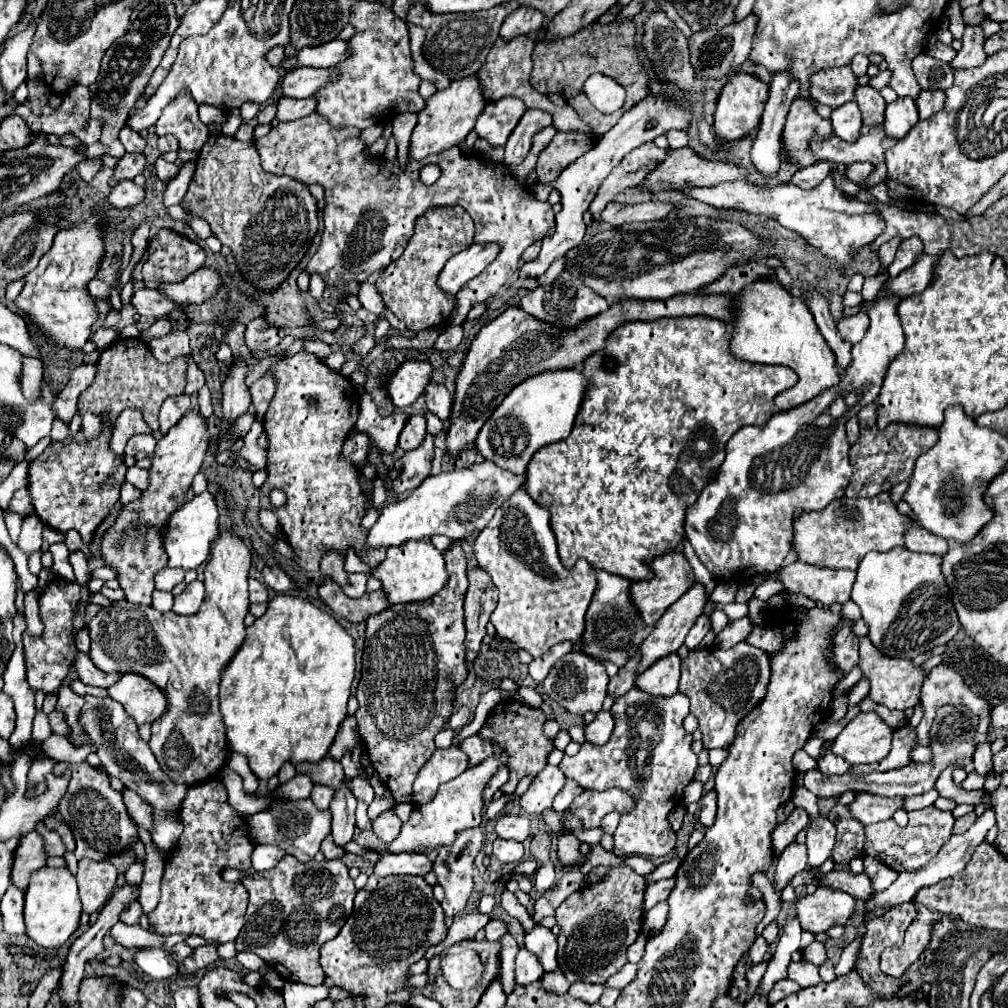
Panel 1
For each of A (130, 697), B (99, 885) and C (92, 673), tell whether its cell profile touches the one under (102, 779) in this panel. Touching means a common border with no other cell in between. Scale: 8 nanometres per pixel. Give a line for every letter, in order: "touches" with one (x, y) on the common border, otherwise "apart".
A: apart
B: touches (92, 858)
C: apart

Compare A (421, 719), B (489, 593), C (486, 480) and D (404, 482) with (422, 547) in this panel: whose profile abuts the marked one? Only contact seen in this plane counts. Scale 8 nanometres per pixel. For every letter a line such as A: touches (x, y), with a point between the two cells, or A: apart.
A: touches (436, 592)
B: apart
C: touches (407, 541)
D: apart

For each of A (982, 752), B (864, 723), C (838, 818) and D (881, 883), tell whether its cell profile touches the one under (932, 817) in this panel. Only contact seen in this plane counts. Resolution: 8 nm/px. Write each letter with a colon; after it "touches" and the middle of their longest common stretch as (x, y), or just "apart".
A: apart
B: apart
C: touches (864, 840)
D: touches (882, 863)

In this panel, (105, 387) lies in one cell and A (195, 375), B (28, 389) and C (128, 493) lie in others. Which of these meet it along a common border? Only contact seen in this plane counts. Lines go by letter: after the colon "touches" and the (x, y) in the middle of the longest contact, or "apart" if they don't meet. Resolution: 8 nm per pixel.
A: touches (185, 375)
B: apart
C: apart

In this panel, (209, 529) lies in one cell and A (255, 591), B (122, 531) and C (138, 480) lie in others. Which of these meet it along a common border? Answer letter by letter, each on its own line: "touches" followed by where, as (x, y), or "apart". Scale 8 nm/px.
A: apart
B: touches (165, 551)
C: apart

